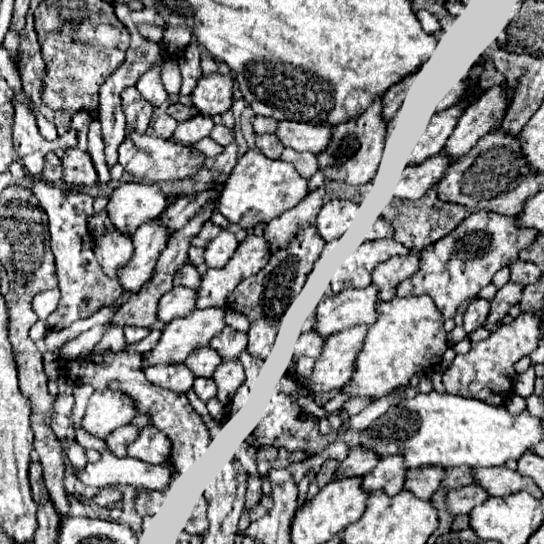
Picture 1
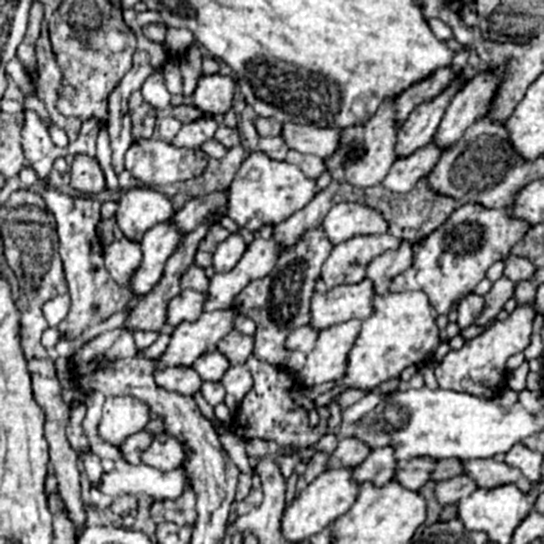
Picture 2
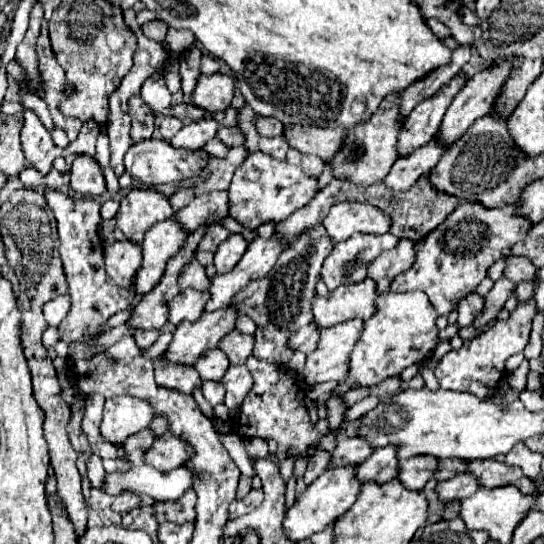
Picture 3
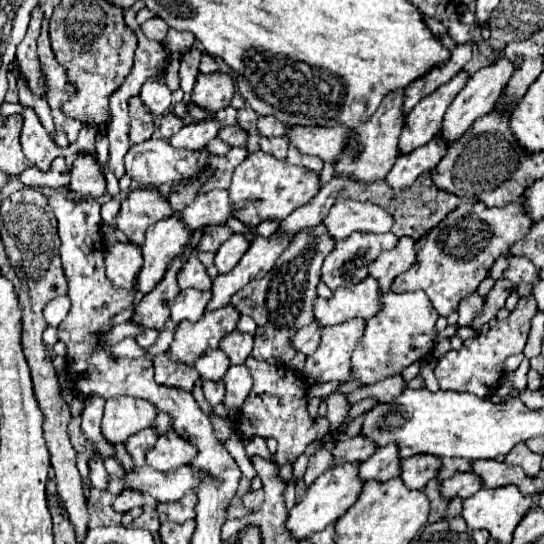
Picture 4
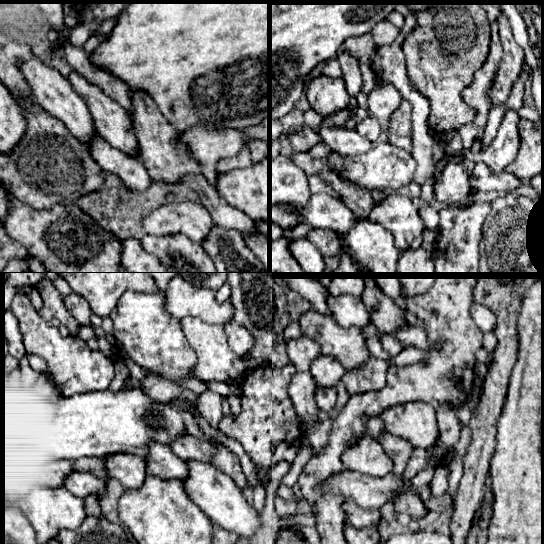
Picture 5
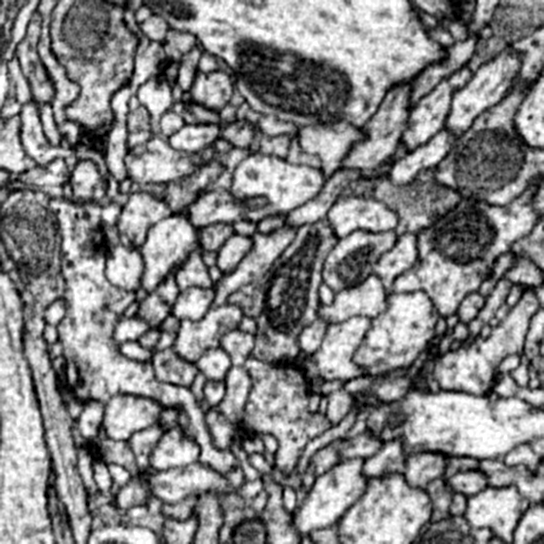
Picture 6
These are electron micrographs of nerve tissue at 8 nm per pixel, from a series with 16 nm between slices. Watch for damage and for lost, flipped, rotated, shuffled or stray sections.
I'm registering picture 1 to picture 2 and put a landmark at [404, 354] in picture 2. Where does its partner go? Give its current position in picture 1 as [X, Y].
[412, 359]

